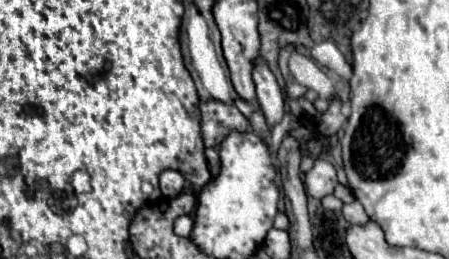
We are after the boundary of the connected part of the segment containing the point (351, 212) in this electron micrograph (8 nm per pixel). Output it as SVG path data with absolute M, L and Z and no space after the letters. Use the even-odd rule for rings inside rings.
M359 202L353 204L345 204L343 206L343 218L351 224L351 226L365 226L369 222L369 216L365 214L363 206Z

